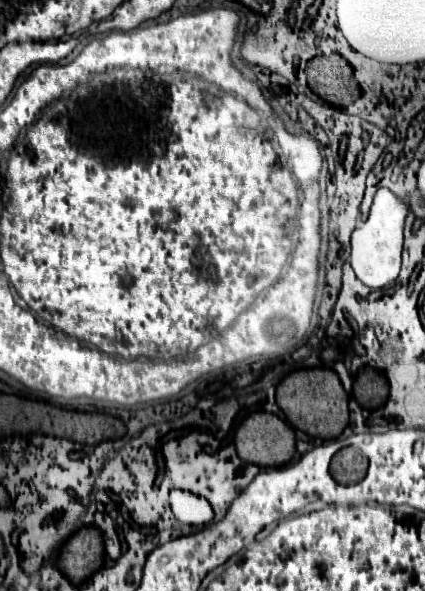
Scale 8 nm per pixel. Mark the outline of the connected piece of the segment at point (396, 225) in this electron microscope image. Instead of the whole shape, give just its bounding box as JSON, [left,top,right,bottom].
[350,188,408,288]

